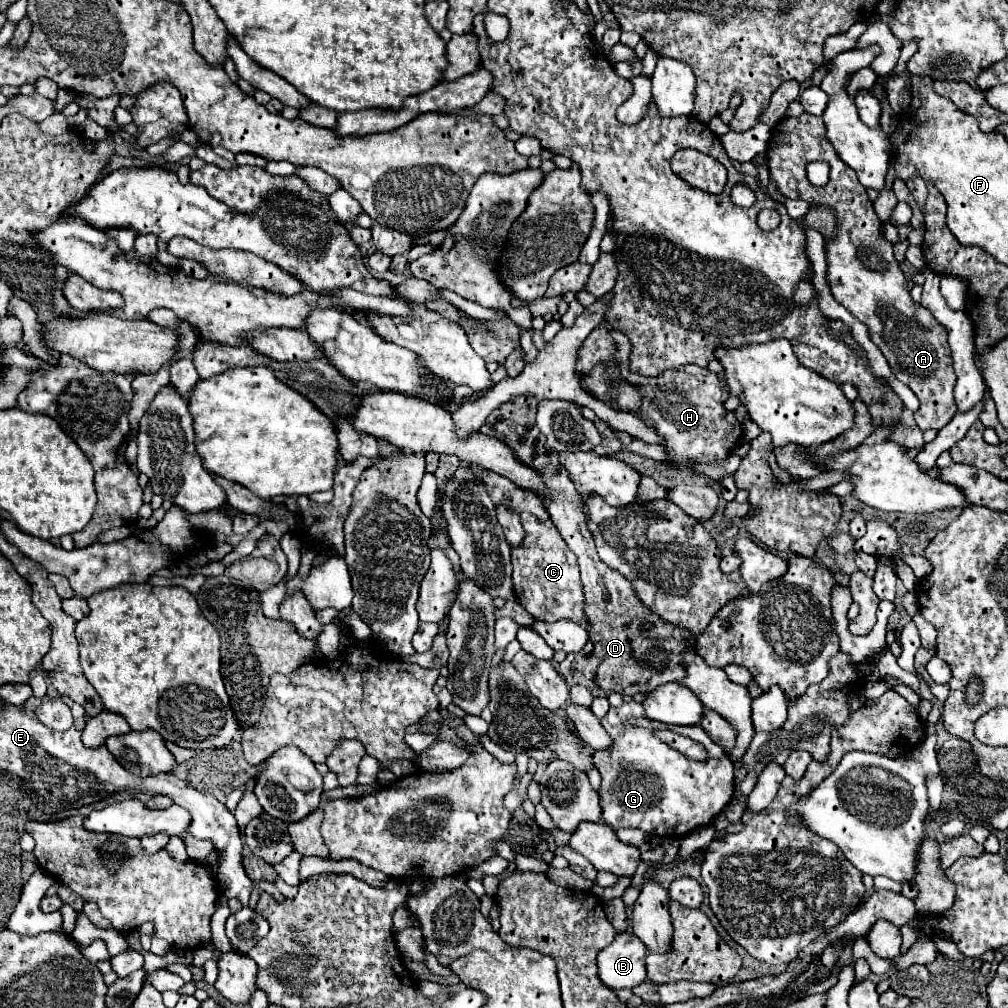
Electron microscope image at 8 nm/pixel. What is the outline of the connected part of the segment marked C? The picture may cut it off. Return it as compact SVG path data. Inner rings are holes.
M521 513L521 525L525 529L523 547L511 551L513 587L519 603L537 621L555 623L561 619L571 619L573 623L579 623L587 629L587 619L583 619L583 589L575 553L569 551L567 543L563 543L563 537L549 519L539 521L531 513Z

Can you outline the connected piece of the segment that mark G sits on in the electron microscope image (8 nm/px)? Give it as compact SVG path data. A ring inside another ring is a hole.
M627 699L621 707L611 707L601 719L601 725L613 739L613 747L593 751L593 765L601 773L599 803L603 809L603 821L615 831L625 827L641 829L655 837L681 839L685 833L697 827L711 825L731 801L735 791L733 763L699 725L667 727L651 721L645 717L643 707L633 699ZM655 729L671 729L701 743L707 749L707 759L689 761L687 757L679 755L679 751L667 747L661 739L655 739ZM613 769L617 775L613 775Z

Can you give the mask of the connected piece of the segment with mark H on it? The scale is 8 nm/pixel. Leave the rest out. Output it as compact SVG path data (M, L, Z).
M611 331L611 337L617 341L617 353L621 357L621 365L619 365L621 377L627 379L629 383L635 383L635 385L641 387L641 391L643 391L643 415L651 415L651 421L655 423L657 433L665 437L665 441L667 441L665 447L667 447L669 455L673 457L669 463L673 463L677 467L689 467L687 463L693 461L693 459L713 463L713 461L729 457L735 443L741 439L741 425L737 423L735 415L723 407L725 389L723 389L719 377L715 373L711 373L709 369L703 369L703 367L697 367L697 365L685 365L685 367L667 369L657 377L645 377L643 379L643 375L629 371L629 357L627 355L629 355L631 343L629 343L627 335L623 335L621 331Z

